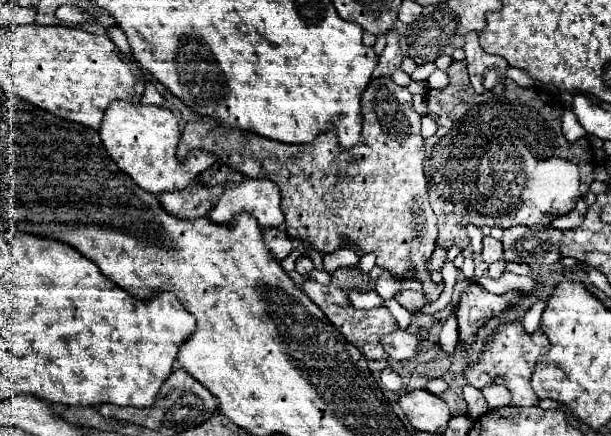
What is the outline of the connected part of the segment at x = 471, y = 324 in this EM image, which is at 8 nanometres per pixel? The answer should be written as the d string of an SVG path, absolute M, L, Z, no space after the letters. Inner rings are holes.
M469 287L461 301L459 301L459 309L455 313L457 323L459 323L459 337L469 345L473 341L473 333L491 317L495 317L495 313L507 309L509 305L517 305L515 293L509 291L505 295L493 295L489 291L485 291L483 287Z

